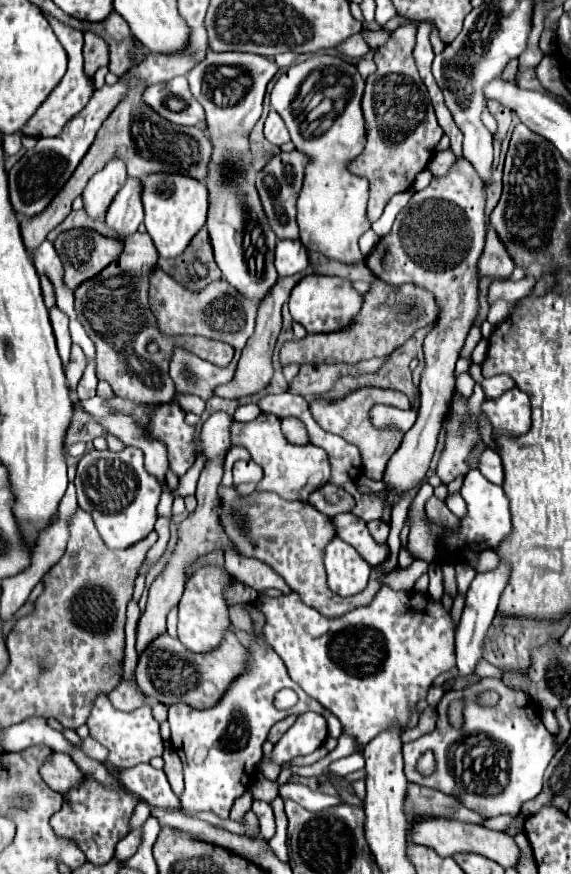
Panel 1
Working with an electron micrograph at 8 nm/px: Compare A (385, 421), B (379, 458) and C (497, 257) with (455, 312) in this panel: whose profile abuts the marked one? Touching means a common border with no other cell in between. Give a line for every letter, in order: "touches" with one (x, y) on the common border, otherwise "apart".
A: touches (413, 422)
B: touches (389, 460)
C: touches (481, 255)

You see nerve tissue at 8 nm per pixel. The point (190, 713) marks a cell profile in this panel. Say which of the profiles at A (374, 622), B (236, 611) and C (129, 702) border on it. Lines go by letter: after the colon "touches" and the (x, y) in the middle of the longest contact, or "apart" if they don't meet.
A: touches (289, 674)
B: touches (249, 617)
C: apart

